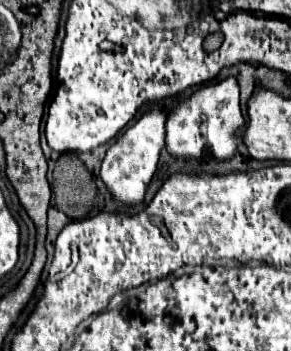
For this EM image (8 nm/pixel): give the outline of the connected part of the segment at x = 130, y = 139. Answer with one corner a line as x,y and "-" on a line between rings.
151,108
143,112
141,118
115,140
115,144
109,146
101,164
101,178
119,202
135,204
145,198
147,184
151,182
151,176
159,162
159,154
165,146
165,120
165,110

